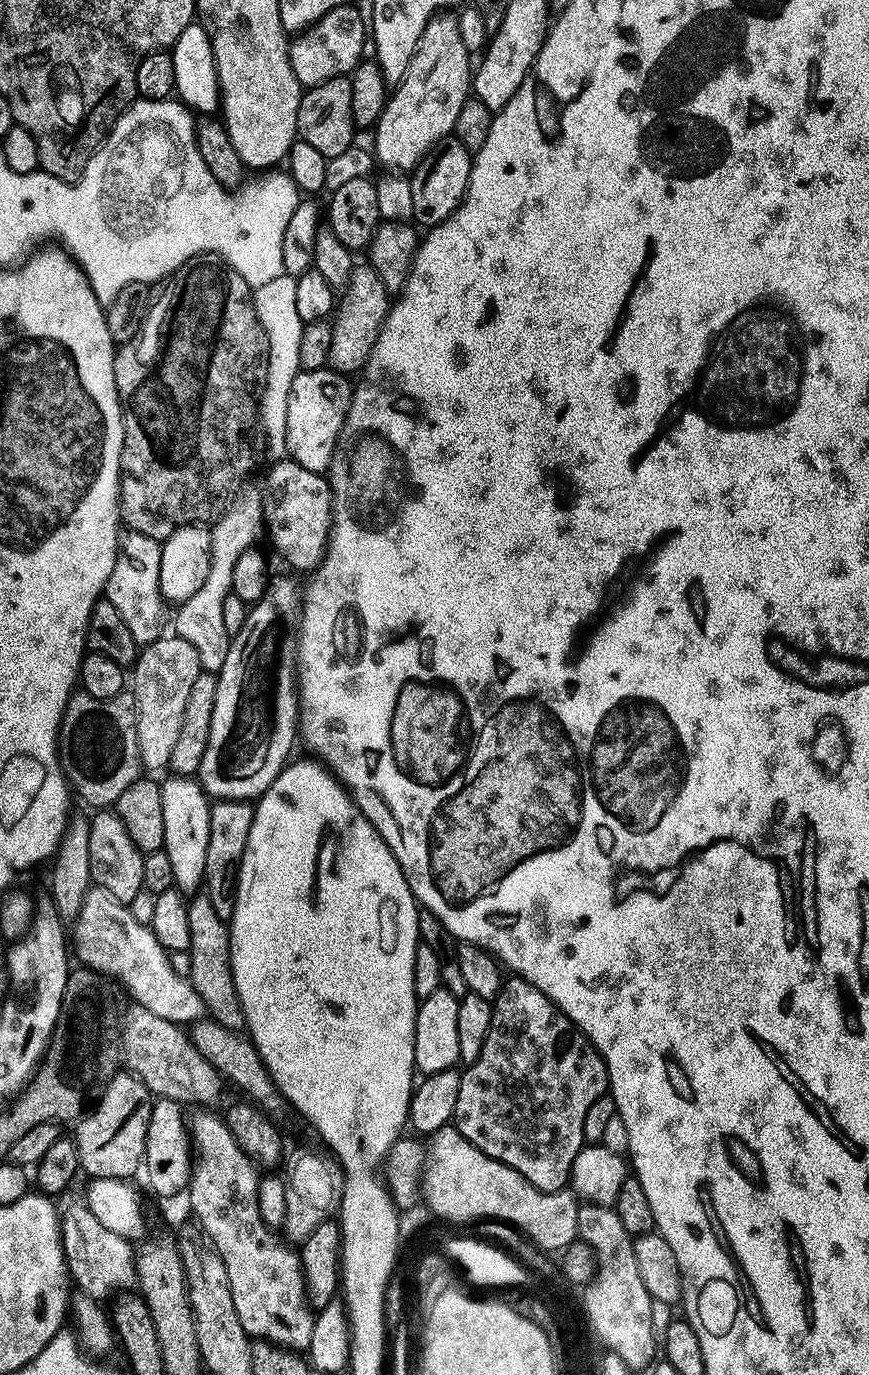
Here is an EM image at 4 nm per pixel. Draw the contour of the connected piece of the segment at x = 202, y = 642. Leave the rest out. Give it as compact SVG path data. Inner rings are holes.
M252 487L244 489L227 512L215 521L211 529L211 566L208 576L202 586L175 609L173 631L194 646L194 650L198 651L200 667L206 672L220 672L229 649L231 636L226 634L226 626L223 625L222 603L232 590L234 566L242 553L258 542L256 540L266 528L263 491Z

